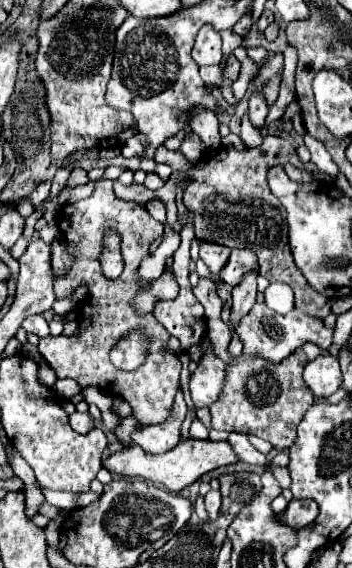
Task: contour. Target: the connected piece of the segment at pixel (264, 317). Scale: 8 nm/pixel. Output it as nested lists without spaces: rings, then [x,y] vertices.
[[[255,304],[251,308],[251,312],[239,322],[235,332],[243,340],[245,354],[263,356],[269,362],[281,362],[283,358],[293,354],[299,346],[303,346],[309,340],[315,342],[321,350],[329,350],[329,346],[333,342],[333,330],[325,328],[319,318],[307,316],[301,310],[291,310],[287,316],[281,316],[281,314],[273,312],[271,308],[267,308],[265,304]]]

